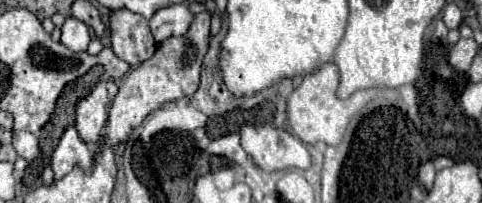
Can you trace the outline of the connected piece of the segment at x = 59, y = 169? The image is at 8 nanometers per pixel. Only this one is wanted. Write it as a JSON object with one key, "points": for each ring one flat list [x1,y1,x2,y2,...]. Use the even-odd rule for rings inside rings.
{"points":[[69,125,51,155,51,167,55,171,55,179,67,175,75,165,89,171,93,165,93,151,89,143,83,143,83,139,79,139,77,129]]}

